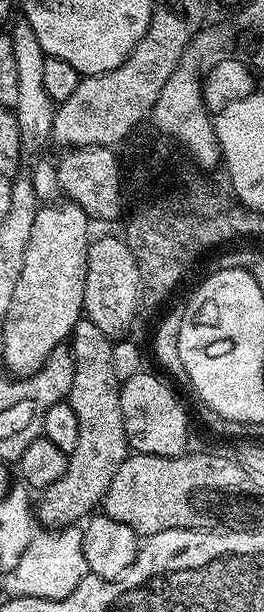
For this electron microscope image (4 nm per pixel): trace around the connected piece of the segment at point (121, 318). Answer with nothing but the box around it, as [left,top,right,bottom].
[83,237,143,336]

